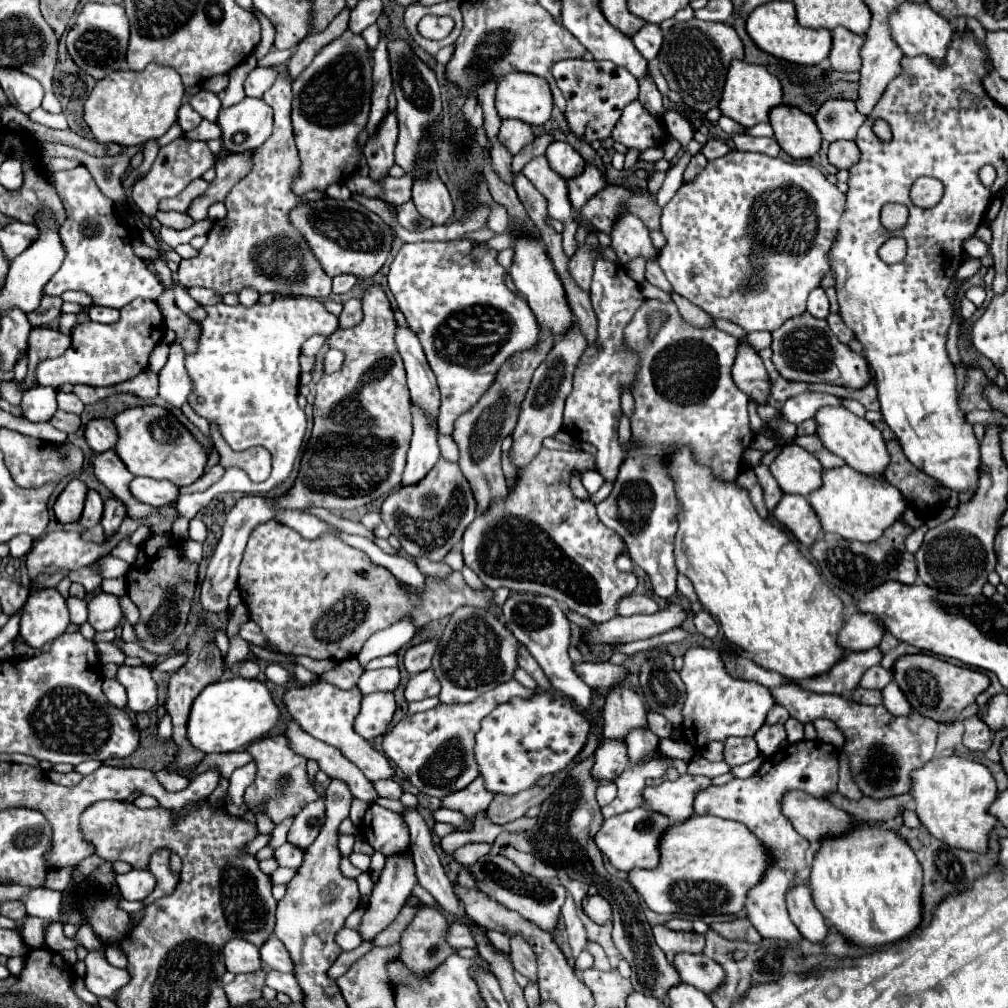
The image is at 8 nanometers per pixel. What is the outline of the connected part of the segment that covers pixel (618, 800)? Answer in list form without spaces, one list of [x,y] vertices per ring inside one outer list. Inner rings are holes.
[[[670,758],[670,760],[658,760],[658,762],[648,762],[644,766],[636,766],[636,768],[626,768],[614,782],[618,786],[618,796],[614,798],[612,804],[602,808],[604,818],[612,818],[616,814],[628,812],[632,808],[642,807],[644,805],[644,780],[646,778],[660,778],[666,774],[668,768],[676,768],[680,774],[686,774],[686,762]]]

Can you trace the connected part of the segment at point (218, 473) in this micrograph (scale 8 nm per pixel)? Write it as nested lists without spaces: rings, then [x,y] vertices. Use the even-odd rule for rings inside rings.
[[[216,464],[216,466],[212,466],[200,480],[196,480],[194,484],[190,484],[190,486],[186,486],[186,488],[180,488],[180,494],[192,494],[192,492],[206,490],[206,488],[210,488],[214,482],[218,482],[222,476],[224,476],[224,468]]]

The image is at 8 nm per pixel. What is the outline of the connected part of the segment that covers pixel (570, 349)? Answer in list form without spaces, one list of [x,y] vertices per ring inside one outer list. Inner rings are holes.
[[[574,324],[568,334],[560,336],[554,342],[546,360],[536,368],[536,372],[532,376],[530,390],[526,394],[526,400],[522,402],[522,412],[520,412],[518,424],[512,432],[514,442],[512,442],[512,448],[510,448],[510,458],[512,458],[512,464],[516,468],[524,468],[524,464],[528,460],[532,460],[532,456],[536,456],[536,452],[540,452],[542,440],[548,438],[548,436],[554,436],[562,428],[564,402],[566,402],[566,398],[572,390],[572,374],[574,374],[574,368],[576,368],[584,350],[586,350],[584,334],[578,328],[578,324]]]

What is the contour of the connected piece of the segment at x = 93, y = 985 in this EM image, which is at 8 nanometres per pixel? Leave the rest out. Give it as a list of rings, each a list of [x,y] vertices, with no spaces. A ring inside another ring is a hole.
[[[92,950],[86,956],[86,988],[96,996],[114,998],[116,990],[120,990],[128,982],[128,972],[114,968],[108,964],[102,950]]]

